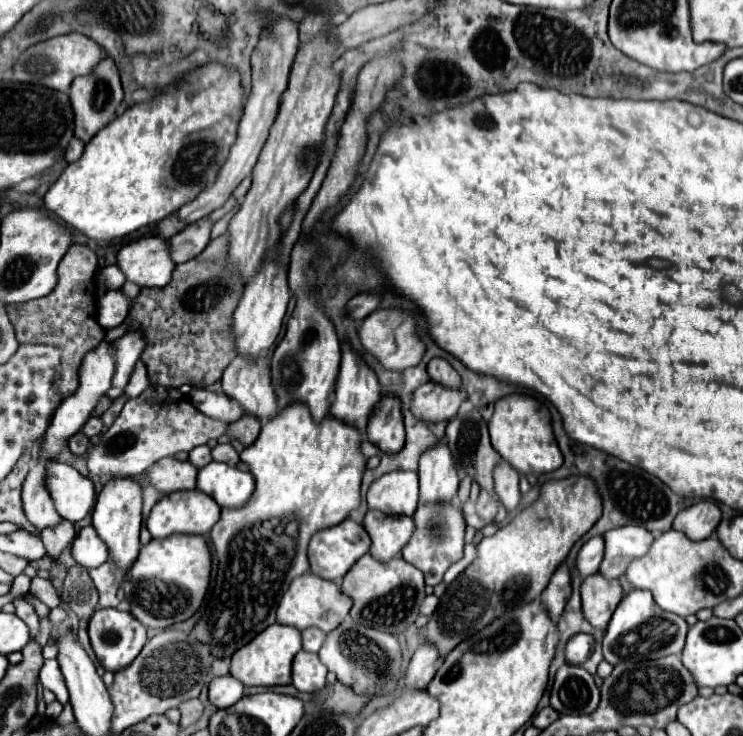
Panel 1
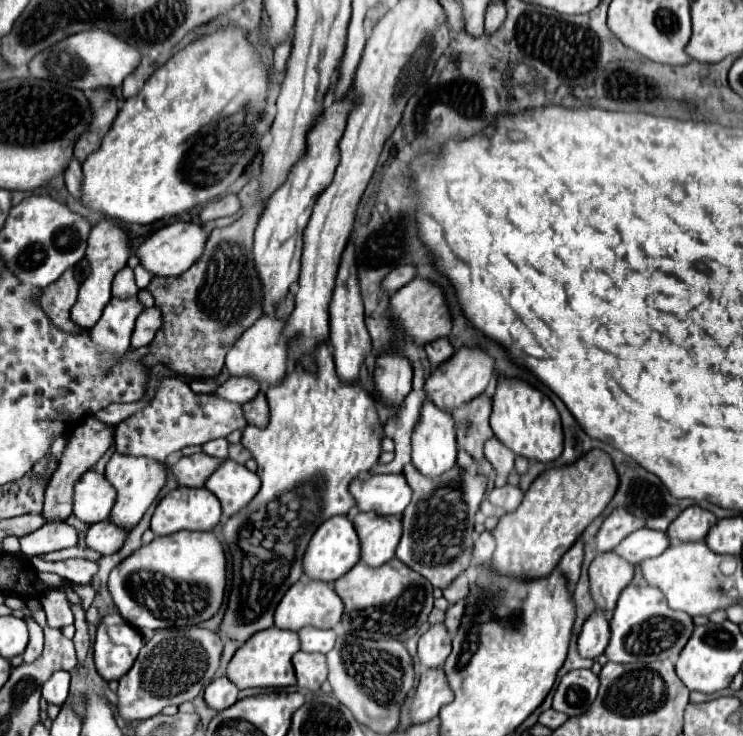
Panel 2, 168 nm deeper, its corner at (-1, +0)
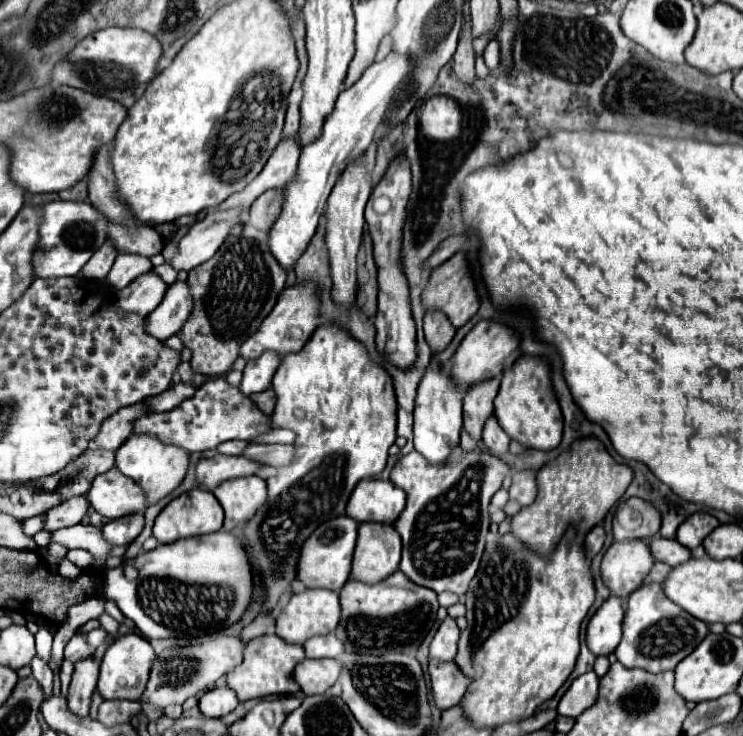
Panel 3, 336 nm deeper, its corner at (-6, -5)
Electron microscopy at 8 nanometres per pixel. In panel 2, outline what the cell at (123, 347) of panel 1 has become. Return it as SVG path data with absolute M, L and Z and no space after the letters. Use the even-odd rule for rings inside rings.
M157 308L143 310L137 318L137 322L135 322L135 330L133 330L133 336L131 336L133 350L149 346L149 342L153 340L153 336L157 334L159 328L161 328L161 316L157 314Z

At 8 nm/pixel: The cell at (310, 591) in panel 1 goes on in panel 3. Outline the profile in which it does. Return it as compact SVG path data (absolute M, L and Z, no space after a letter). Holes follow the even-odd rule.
M306 589L304 593L296 593L290 597L288 605L276 619L276 635L284 639L286 643L298 643L302 645L306 639L314 635L326 635L332 633L334 627L340 621L340 603L338 593L328 589Z

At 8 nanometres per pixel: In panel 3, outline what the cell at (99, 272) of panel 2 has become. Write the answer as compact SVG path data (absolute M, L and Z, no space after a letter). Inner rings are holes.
M108 221L108 239L114 241L118 253L152 257L164 249L164 237L152 227L122 227Z

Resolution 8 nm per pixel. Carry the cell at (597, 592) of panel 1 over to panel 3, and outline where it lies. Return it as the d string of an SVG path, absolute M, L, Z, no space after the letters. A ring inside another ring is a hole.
M646 539L614 541L602 559L602 579L612 595L626 599L654 565Z

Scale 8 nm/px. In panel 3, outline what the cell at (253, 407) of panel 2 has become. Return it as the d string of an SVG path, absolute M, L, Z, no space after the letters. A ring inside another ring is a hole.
M272 389L262 391L262 393L254 393L254 395L250 395L250 399L254 399L254 403L256 403L266 415L270 415L270 413L274 411L274 405L276 405L276 393L274 393Z

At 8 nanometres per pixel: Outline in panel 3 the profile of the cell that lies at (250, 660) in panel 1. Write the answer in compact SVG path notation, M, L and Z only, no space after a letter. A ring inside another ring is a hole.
M262 635L252 639L244 649L244 661L228 673L228 687L236 693L238 701L258 699L266 695L296 693L300 687L292 679L296 663L304 659L304 647L282 641L278 635Z

